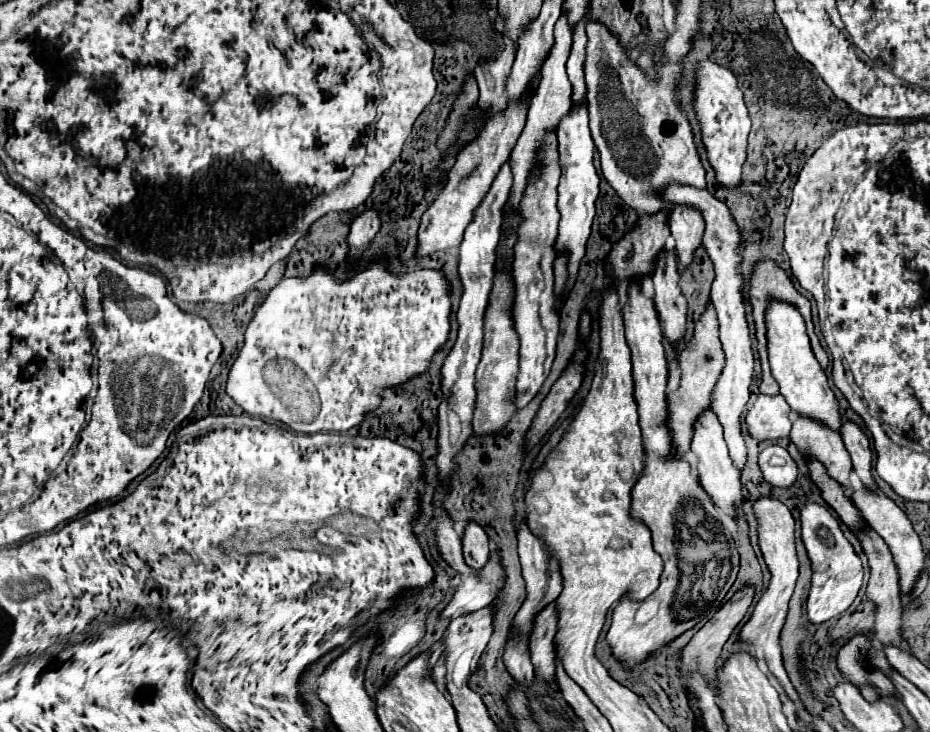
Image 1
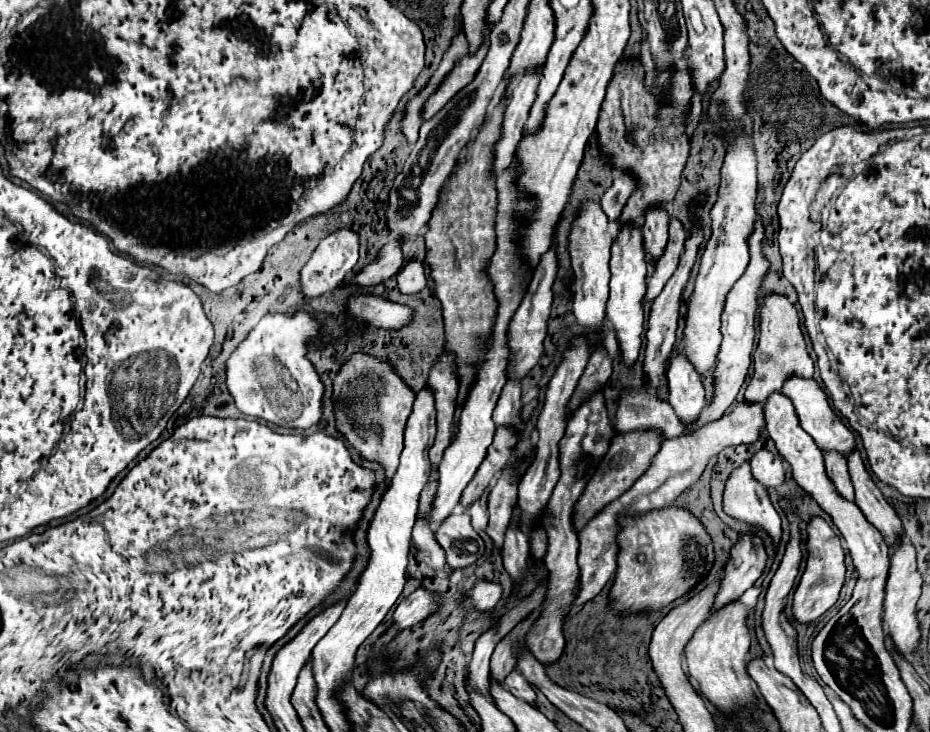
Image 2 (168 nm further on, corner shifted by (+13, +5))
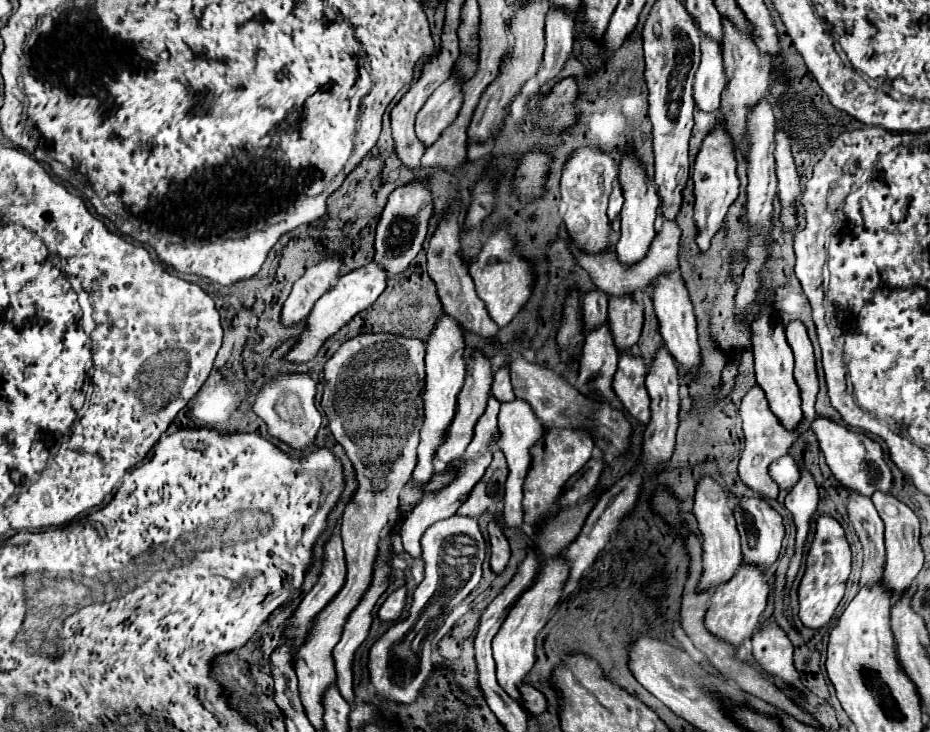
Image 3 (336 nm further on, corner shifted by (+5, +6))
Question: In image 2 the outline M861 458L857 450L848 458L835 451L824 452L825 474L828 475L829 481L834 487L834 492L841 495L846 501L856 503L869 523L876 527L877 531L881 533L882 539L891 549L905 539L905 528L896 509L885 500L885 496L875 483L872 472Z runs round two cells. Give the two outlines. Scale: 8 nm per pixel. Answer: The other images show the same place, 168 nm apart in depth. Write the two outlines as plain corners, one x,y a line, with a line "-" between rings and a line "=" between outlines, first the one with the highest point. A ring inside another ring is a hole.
857,450
846,458
855,492
854,503
861,509
869,523
881,533
882,539
891,549
905,539
905,528
896,509
885,500
872,472
861,458
=
835,451
824,452
825,474
831,481
834,492
849,502
855,501
855,492
851,476
848,471
848,462
843,455

